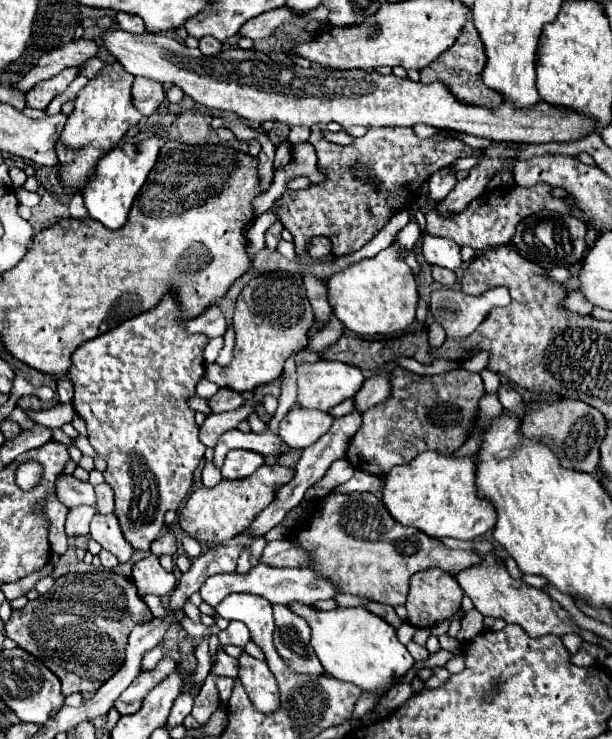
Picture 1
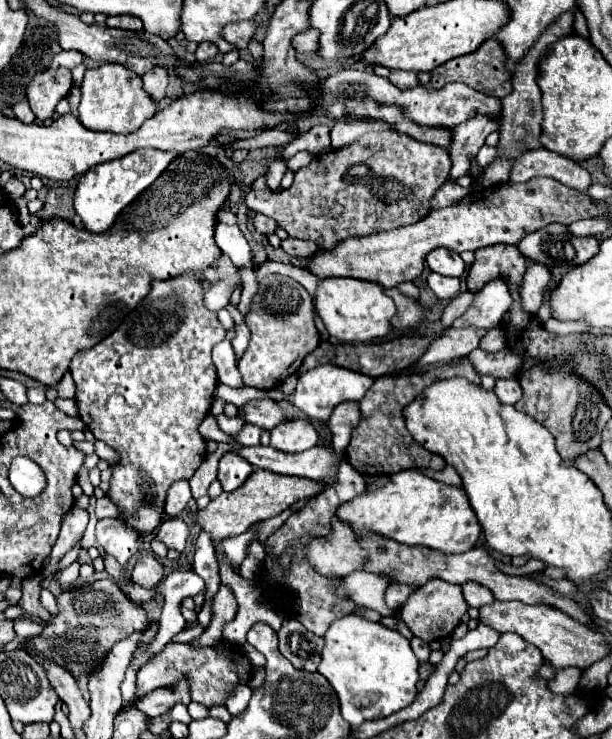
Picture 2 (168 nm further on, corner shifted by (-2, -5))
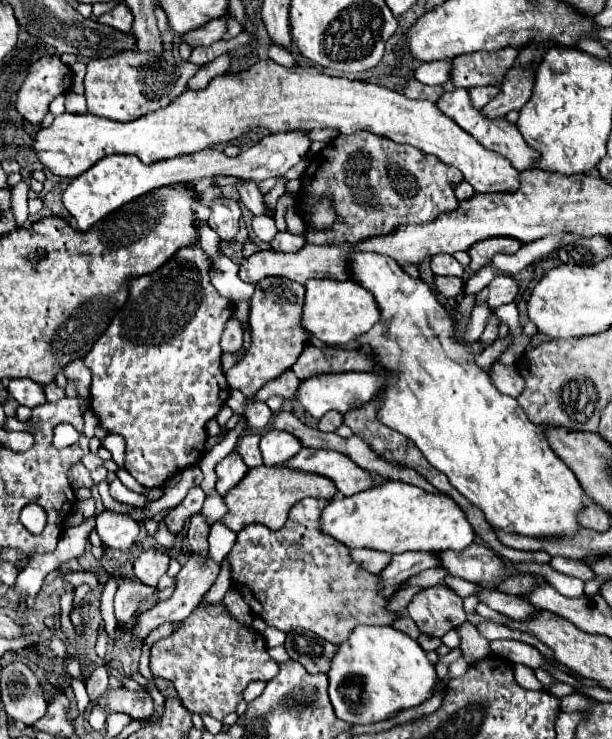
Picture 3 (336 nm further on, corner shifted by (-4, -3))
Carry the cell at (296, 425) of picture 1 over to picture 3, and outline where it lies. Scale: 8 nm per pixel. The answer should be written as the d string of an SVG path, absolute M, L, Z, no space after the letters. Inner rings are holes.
M276 428L268 430L260 440L260 454L262 454L264 466L282 466L300 448L302 444L298 442L298 438L294 438L292 434L284 430L276 430Z

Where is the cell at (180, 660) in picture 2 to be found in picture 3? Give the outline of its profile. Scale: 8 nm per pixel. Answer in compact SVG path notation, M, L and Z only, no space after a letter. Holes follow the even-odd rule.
M202 600L198 608L186 620L182 620L168 638L160 638L152 644L150 670L154 676L166 678L176 686L176 692L188 710L200 716L208 714L216 720L222 720L230 712L236 712L236 706L242 700L242 692L250 682L268 682L278 674L278 662L268 656L266 640L260 632L254 632L250 626L244 626L238 620L234 620L222 602L208 604Z

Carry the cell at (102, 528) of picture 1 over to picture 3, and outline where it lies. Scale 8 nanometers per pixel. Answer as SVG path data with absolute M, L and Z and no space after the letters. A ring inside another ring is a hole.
M104 510L98 514L96 530L106 546L122 552L132 548L140 532L138 522L134 518L130 518L128 514L116 514L110 510Z

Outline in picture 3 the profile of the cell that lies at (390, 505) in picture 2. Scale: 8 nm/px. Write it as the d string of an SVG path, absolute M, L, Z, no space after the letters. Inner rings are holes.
M384 482L354 496L330 500L320 514L320 530L348 548L370 548L388 554L410 550L464 550L474 542L474 530L460 506L446 494L426 494L402 482Z

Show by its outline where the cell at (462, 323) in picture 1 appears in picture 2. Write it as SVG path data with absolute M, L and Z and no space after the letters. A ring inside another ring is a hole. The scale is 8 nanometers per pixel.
M500 280L488 282L480 292L474 294L470 308L454 320L454 328L474 328L474 330L490 330L500 326L502 316L508 312L512 304L512 296L508 286Z

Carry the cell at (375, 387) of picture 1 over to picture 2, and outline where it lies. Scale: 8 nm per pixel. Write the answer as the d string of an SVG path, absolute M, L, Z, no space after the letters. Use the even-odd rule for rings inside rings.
M342 402L338 404L336 412L332 414L332 418L328 420L328 428L332 432L332 444L336 448L336 452L344 452L350 438L352 438L352 430L360 424L360 404L358 402Z

